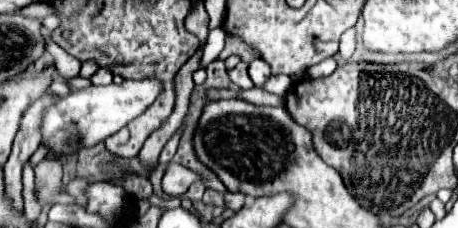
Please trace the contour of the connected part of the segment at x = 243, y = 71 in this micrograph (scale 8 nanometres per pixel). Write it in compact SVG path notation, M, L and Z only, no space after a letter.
M239 62L239 64L229 72L229 76L231 76L231 80L233 80L239 88L243 88L243 90L253 88L253 82L251 82L251 78L249 78L249 74L247 74L247 64L245 64L245 62Z

